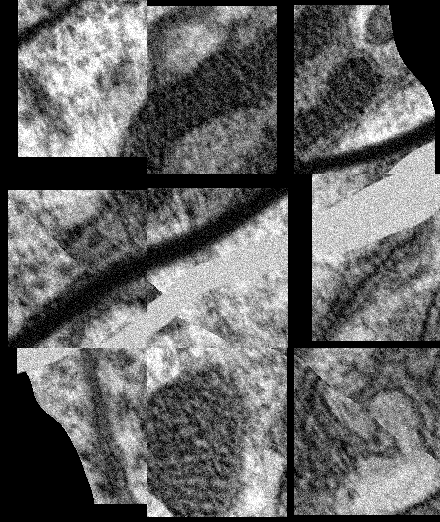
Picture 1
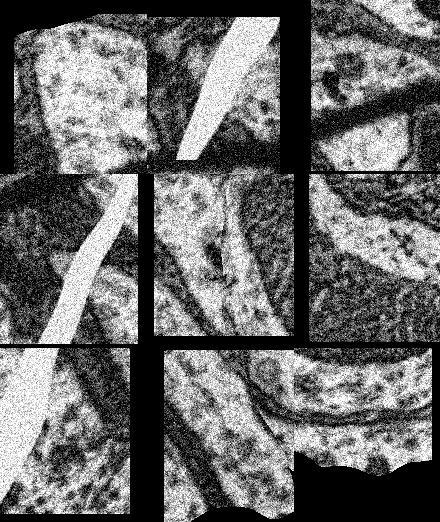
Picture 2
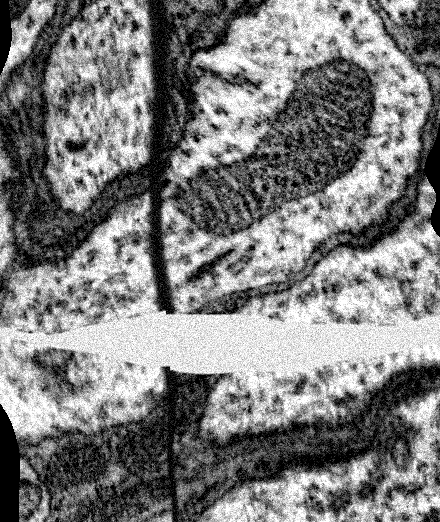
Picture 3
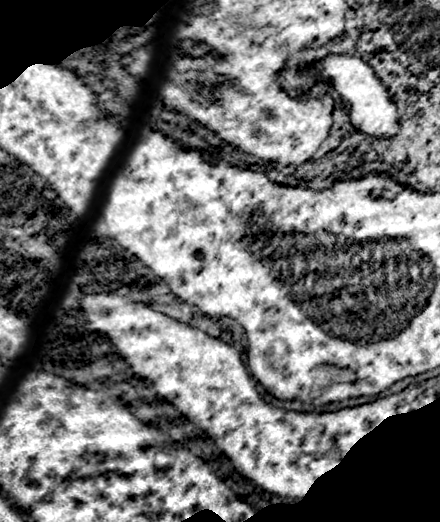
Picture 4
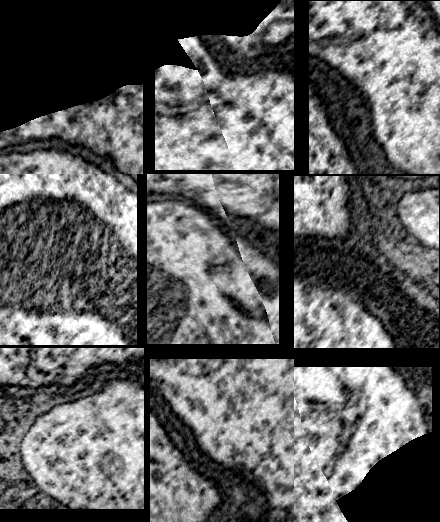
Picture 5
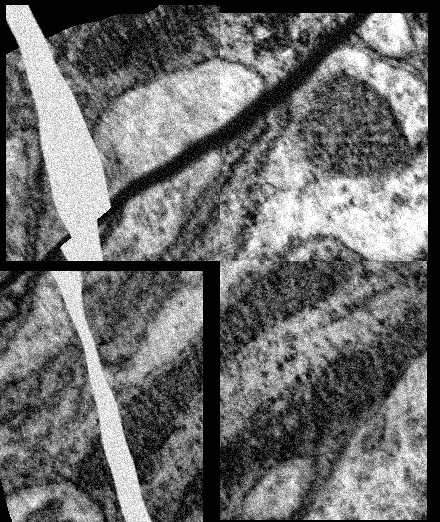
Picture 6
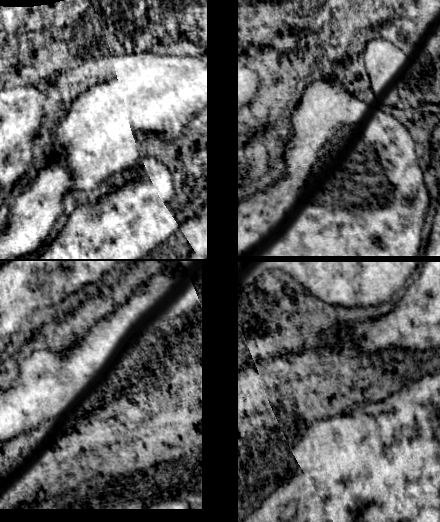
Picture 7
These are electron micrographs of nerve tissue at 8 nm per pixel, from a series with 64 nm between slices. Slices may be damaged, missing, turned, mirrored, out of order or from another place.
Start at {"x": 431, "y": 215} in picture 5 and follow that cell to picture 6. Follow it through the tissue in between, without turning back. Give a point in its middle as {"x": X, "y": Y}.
{"x": 280, "y": 496}

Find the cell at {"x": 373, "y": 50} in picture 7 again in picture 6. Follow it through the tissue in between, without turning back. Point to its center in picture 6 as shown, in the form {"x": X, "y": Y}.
{"x": 378, "y": 21}

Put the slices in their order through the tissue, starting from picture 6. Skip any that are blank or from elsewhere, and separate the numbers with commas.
6, 7, 1, 4, 2, 3, 5

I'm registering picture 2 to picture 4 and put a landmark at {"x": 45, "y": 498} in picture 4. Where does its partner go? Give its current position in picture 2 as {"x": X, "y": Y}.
{"x": 19, "y": 485}

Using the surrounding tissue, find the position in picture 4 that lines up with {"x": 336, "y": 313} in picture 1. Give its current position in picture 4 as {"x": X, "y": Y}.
{"x": 217, "y": 160}

